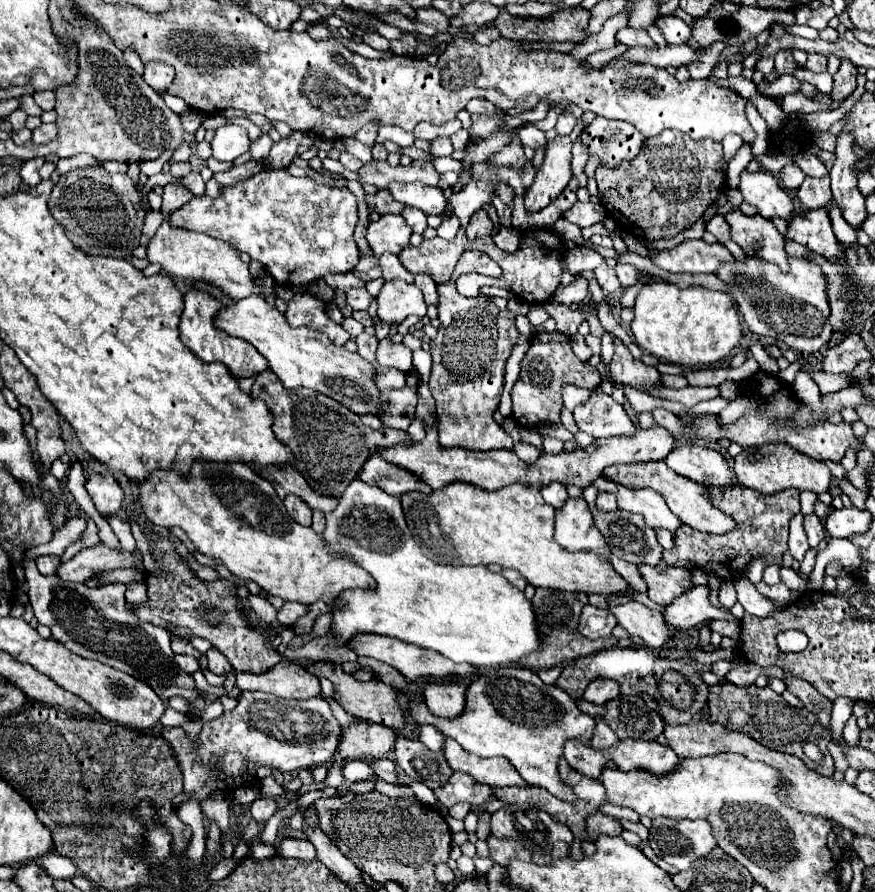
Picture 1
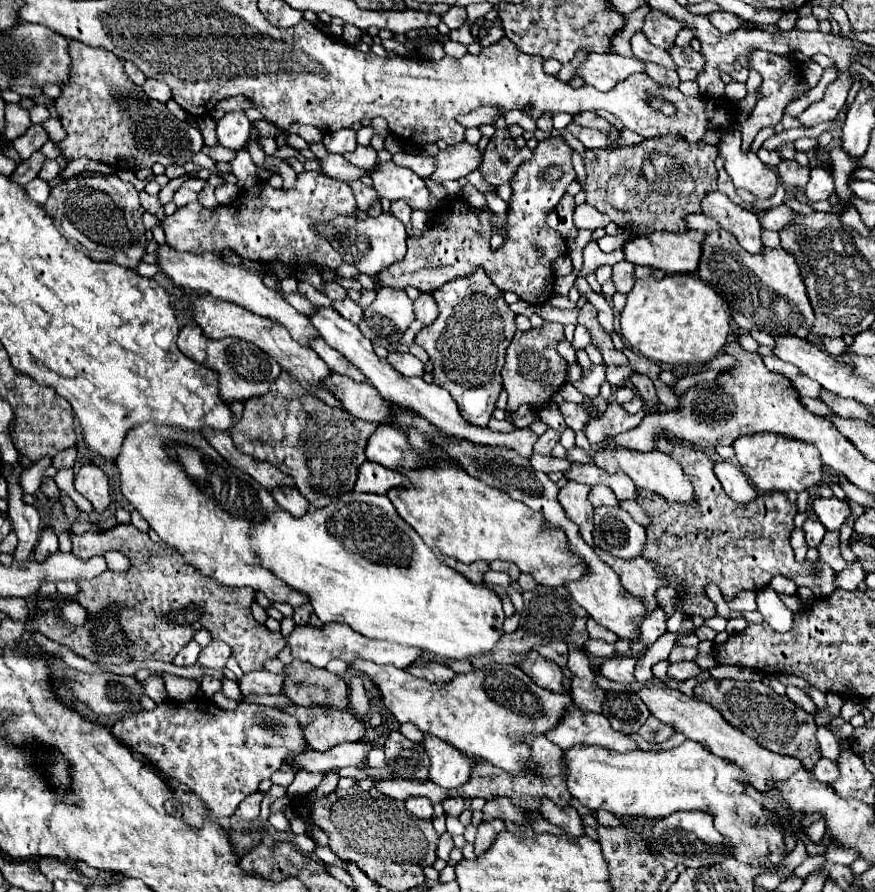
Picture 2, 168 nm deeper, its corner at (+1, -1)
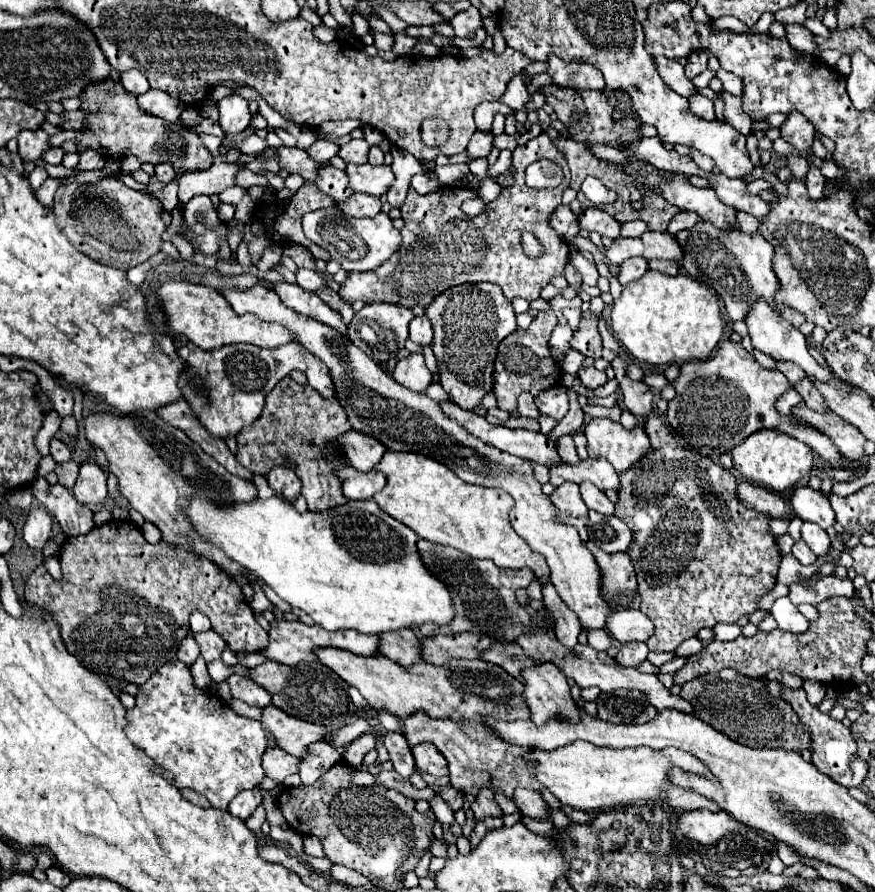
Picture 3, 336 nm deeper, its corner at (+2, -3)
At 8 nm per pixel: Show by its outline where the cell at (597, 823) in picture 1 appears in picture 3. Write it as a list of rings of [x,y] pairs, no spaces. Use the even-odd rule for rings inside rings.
[[[518,787],[514,791],[514,803],[520,807],[520,811],[526,817],[542,819],[542,821],[546,821],[550,817],[550,807],[546,805],[546,801],[542,799],[542,795],[538,791],[530,791],[530,789]]]

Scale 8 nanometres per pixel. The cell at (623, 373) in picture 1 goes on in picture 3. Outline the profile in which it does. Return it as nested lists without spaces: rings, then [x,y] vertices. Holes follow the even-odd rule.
[[[584,311],[580,327],[570,341],[570,345],[574,349],[578,349],[580,353],[584,353],[586,357],[592,357],[592,359],[602,357],[602,337],[600,337],[596,325],[598,325],[596,315],[592,311]]]

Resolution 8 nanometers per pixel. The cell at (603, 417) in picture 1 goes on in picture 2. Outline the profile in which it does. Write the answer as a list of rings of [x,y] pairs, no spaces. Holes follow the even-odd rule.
[[[559,403],[559,411],[565,419],[565,423],[569,427],[573,427],[573,431],[583,431],[585,423],[593,417],[593,413],[589,409],[585,409],[585,405],[577,405],[577,403]]]

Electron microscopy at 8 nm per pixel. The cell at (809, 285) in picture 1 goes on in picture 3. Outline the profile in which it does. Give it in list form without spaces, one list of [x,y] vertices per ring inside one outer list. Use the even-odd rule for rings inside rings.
[[[698,221],[692,229],[680,231],[678,241],[684,249],[684,269],[696,281],[716,289],[720,299],[726,305],[728,317],[732,321],[744,321],[750,307],[754,307],[760,297],[786,321],[796,317],[796,311],[790,307],[778,307],[774,303],[774,295],[778,293],[778,277],[774,275],[774,245],[770,245],[760,233],[746,235],[742,231],[720,231],[712,223]]]

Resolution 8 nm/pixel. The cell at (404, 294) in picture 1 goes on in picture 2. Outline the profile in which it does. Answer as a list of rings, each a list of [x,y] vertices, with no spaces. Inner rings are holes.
[[[383,287],[377,291],[377,299],[363,311],[363,321],[359,327],[369,339],[375,339],[375,345],[379,345],[379,325],[383,327],[383,323],[389,323],[391,329],[405,333],[413,319],[413,301],[407,293],[401,289]]]

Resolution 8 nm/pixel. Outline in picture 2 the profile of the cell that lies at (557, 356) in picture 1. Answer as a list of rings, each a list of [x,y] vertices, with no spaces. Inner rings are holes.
[[[545,322],[539,329],[529,329],[525,333],[516,331],[505,351],[505,365],[501,369],[503,387],[509,393],[507,413],[513,413],[523,403],[535,409],[543,407],[567,381],[567,361],[556,349],[561,339],[564,339],[564,326],[559,323]]]

